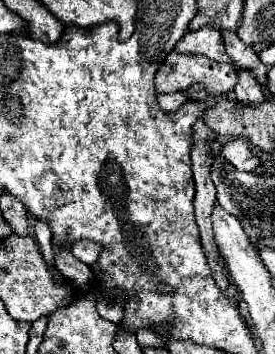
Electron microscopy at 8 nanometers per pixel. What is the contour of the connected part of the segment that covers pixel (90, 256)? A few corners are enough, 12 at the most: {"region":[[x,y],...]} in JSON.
{"region":[[76,241],[72,253],[86,265],[96,263],[102,245]]}

